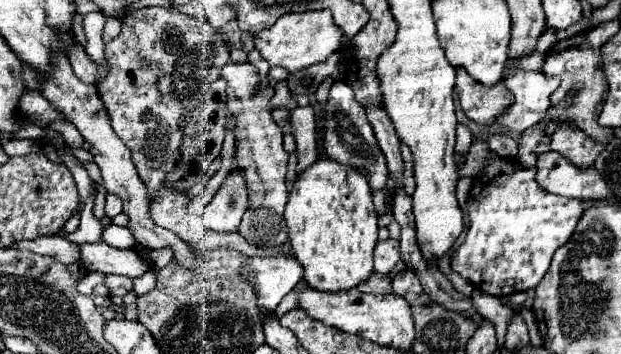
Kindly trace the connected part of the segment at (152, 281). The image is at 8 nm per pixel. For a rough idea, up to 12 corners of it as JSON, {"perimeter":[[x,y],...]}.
{"perimeter":[[150,268],[134,280],[138,296],[150,292],[156,286],[156,268]]}

